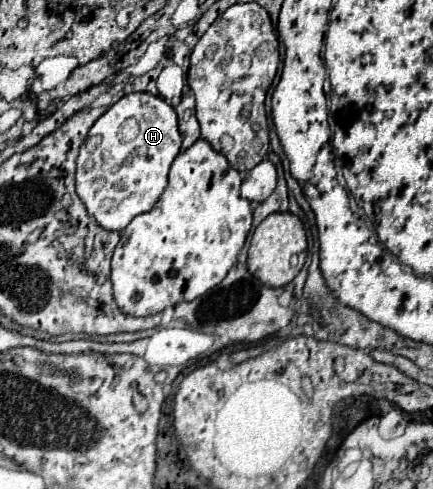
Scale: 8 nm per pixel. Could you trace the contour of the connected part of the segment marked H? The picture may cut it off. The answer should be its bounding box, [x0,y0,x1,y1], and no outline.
[77,92,181,232]

